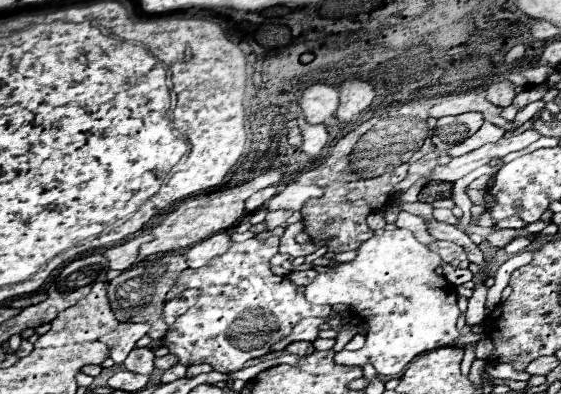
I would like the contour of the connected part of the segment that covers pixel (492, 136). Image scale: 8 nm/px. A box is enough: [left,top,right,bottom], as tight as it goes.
[447,123,505,157]

